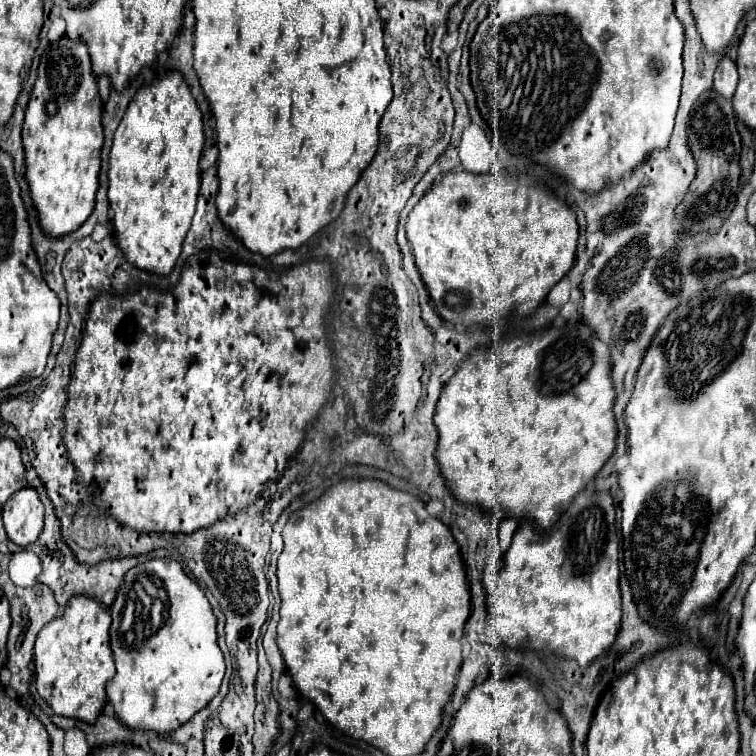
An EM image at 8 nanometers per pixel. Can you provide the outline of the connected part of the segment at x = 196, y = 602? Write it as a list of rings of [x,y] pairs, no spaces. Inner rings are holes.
[[[152,559],[130,569],[110,607],[110,615],[116,675],[108,681],[106,693],[124,725],[130,729],[170,733],[212,701],[224,677],[224,657],[216,643],[216,617],[202,589],[184,573],[178,561]]]

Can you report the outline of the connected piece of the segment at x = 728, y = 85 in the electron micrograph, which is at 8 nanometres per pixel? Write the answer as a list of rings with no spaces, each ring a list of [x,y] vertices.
[[[722,57],[716,73],[714,73],[714,89],[724,95],[726,99],[732,99],[734,91],[738,85],[738,73],[736,73],[736,63],[730,57]]]

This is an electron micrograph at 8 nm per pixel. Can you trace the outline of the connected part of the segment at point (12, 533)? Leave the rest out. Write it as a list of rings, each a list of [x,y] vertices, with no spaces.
[[[24,487],[2,505],[6,533],[18,545],[30,545],[44,527],[44,505],[34,487]]]

